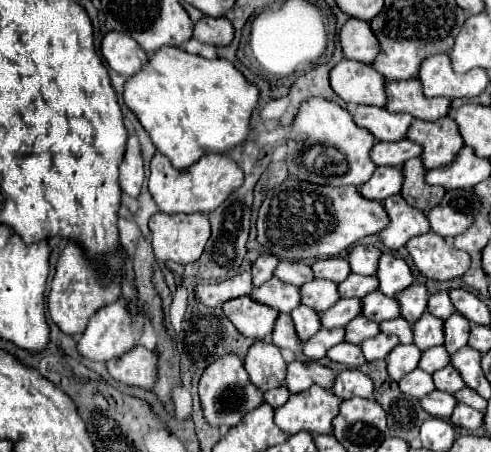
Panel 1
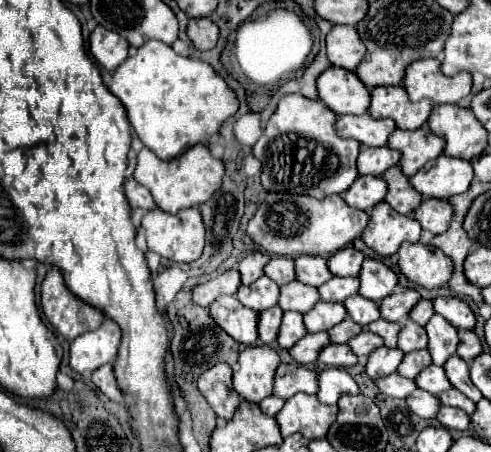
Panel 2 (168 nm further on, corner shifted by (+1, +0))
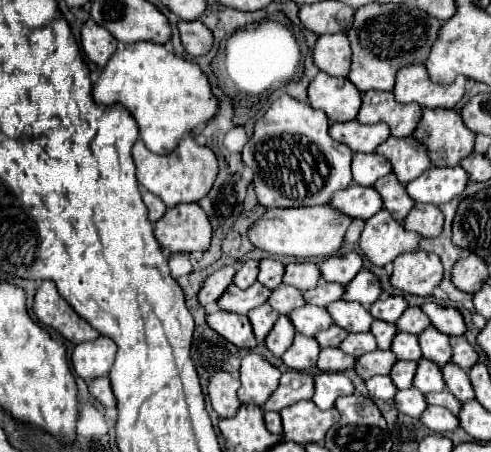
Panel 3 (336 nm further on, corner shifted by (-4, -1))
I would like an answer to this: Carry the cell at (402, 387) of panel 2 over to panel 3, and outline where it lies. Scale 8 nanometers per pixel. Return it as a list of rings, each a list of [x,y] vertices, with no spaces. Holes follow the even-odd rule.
[[[373,377],[373,379],[365,381],[365,387],[367,387],[367,391],[371,393],[373,399],[383,399],[383,401],[393,399],[395,393],[397,393],[397,389],[393,387],[389,377]]]

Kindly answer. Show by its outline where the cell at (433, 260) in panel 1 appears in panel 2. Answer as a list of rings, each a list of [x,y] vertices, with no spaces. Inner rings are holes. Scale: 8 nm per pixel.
[[[406,242],[400,246],[398,254],[398,266],[410,282],[424,288],[440,288],[448,284],[448,278],[452,276],[452,260],[442,250],[422,242]]]

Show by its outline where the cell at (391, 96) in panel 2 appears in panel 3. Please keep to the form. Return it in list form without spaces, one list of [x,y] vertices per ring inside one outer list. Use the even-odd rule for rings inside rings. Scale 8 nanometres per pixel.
[[[367,91],[357,115],[359,123],[387,123],[393,137],[409,137],[421,119],[421,107],[417,103],[401,105],[389,91]]]

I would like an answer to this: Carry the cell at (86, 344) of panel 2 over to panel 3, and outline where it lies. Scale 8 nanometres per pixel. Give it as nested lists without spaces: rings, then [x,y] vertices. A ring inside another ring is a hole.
[[[103,335],[97,337],[95,341],[79,343],[71,355],[73,369],[81,379],[85,379],[89,383],[95,377],[103,377],[109,373],[113,361],[115,361],[115,351],[117,351],[115,343]]]

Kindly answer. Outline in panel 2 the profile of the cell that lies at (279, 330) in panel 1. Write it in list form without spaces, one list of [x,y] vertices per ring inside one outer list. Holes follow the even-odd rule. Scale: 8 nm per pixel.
[[[274,306],[274,308],[268,308],[268,310],[260,312],[258,334],[260,334],[260,340],[262,340],[264,344],[276,342],[276,334],[278,334],[278,330],[280,330],[280,318],[282,318],[280,306]]]

